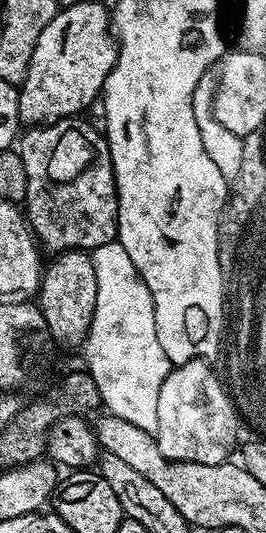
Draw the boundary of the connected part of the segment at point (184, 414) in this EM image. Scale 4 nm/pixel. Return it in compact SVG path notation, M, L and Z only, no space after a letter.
M202 364L187 365L174 376L167 376L161 382L161 394L157 394L157 430L155 441L166 460L184 460L202 464L222 464L233 448L230 438L213 438L207 434L205 418L205 368Z

